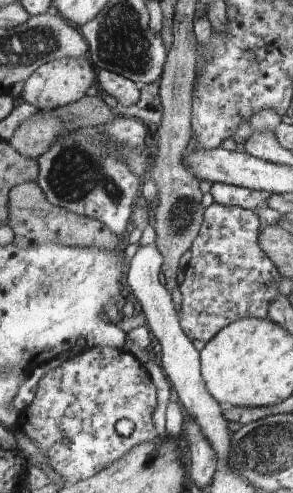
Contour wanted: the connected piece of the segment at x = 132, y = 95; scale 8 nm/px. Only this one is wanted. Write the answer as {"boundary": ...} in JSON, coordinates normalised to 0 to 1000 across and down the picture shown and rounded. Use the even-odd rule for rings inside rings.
{"boundary":[[[338,142],[338,170],[420,215],[454,215],[481,203],[478,176],[433,156],[375,142]]]}

